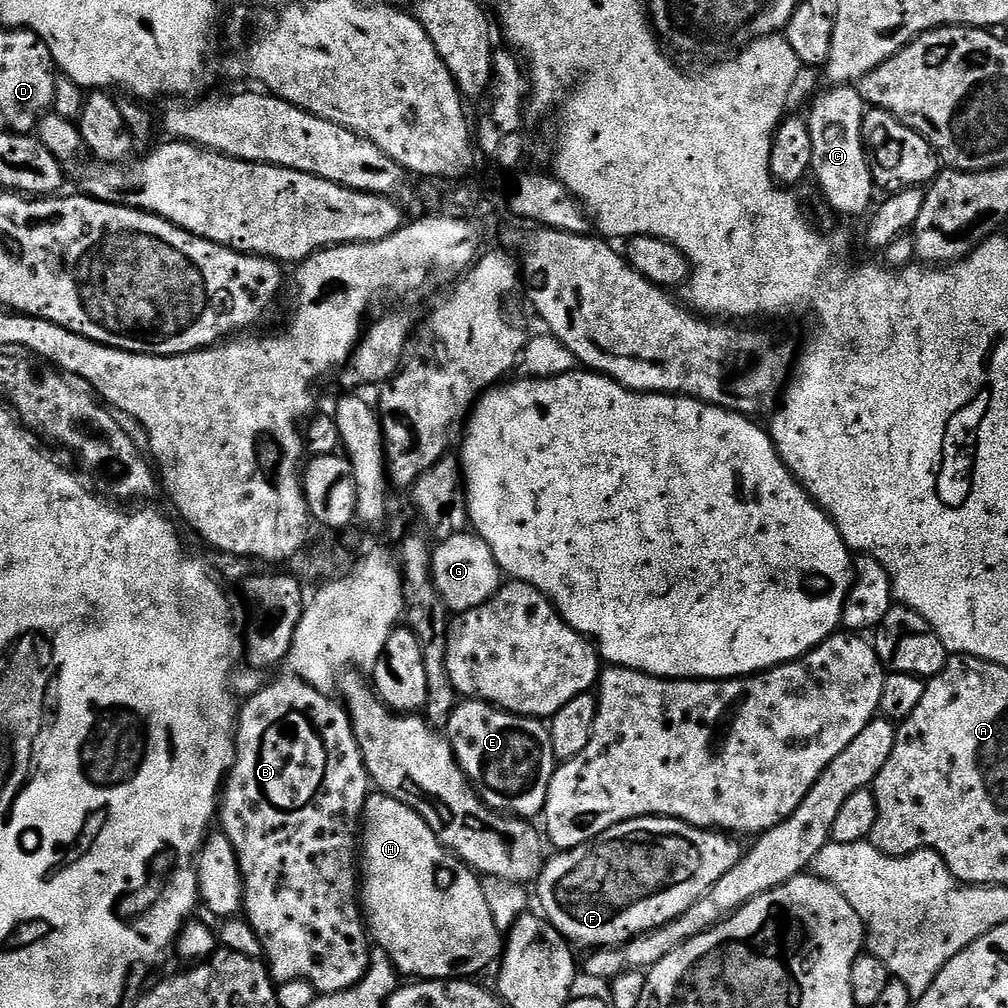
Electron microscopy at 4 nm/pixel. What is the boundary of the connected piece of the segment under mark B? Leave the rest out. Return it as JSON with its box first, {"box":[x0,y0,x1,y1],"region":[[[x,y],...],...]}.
{"box":[218,674,370,994],"region":[[[284,674],[281,680],[276,680],[273,684],[266,685],[261,692],[254,693],[245,704],[243,701],[236,721],[236,757],[231,770],[228,771],[218,801],[218,824],[238,854],[238,866],[244,879],[242,912],[261,943],[262,956],[270,969],[273,981],[285,984],[291,980],[308,980],[320,994],[345,992],[347,988],[354,987],[358,982],[362,982],[370,963],[370,936],[366,931],[362,904],[358,899],[358,833],[362,828],[364,804],[370,795],[370,781],[362,750],[352,732],[352,720],[347,711],[337,701],[336,705],[332,699],[331,695],[314,690],[297,676]]]}

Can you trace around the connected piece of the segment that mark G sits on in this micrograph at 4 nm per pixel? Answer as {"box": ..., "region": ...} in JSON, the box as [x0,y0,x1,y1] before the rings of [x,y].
{"box":[432,531,502,614],"region":[[[467,531],[446,537],[440,545],[435,545],[432,554],[432,581],[452,614],[469,612],[482,606],[499,592],[502,583],[502,573],[494,558],[494,550],[490,550],[490,546],[486,546],[486,542],[475,531]]]}

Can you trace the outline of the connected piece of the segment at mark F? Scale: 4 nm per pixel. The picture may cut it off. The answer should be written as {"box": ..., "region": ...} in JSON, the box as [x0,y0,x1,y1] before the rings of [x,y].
{"box":[534,816,742,950],"region":[[[637,816],[598,838],[577,848],[560,850],[556,857],[545,863],[534,892],[540,895],[543,915],[549,924],[573,945],[585,944],[585,949],[599,950],[623,946],[635,936],[652,932],[678,918],[698,898],[712,889],[714,882],[739,862],[742,848],[731,835],[719,830],[705,830],[688,824],[685,820],[671,820],[668,816]]]}

